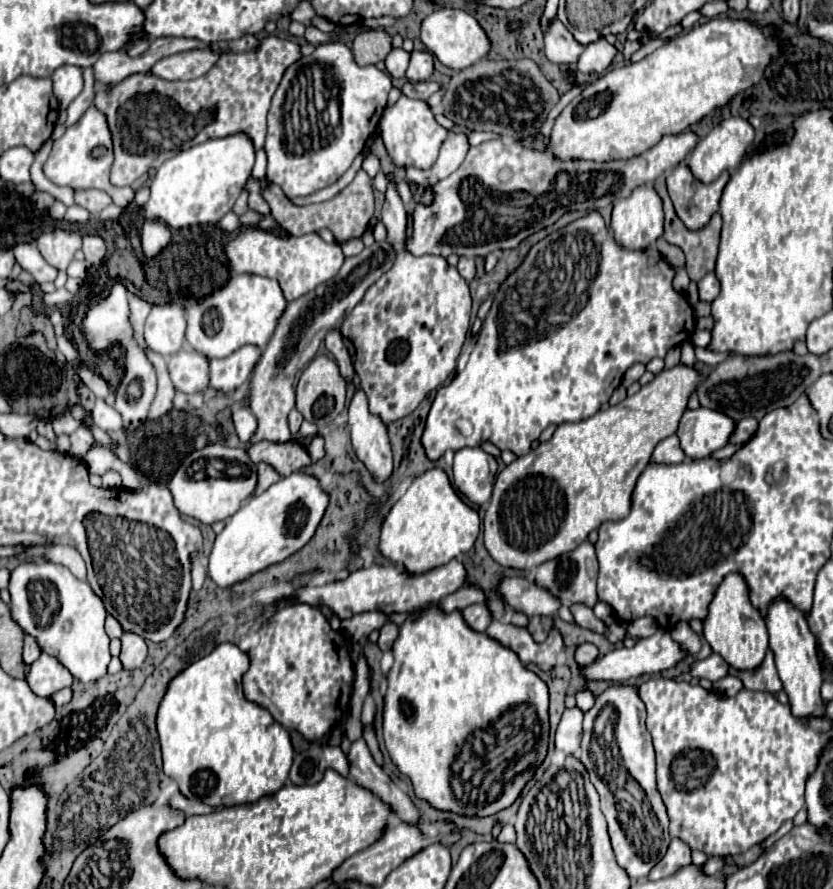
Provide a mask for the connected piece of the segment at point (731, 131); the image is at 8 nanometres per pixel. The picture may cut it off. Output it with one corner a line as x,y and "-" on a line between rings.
729,117
729,119
721,121
705,139
701,139
695,145
695,149
687,161
687,167
691,169
695,179
699,179
701,183
711,183
729,167
733,167
733,171
735,171
735,167
741,163
745,151
753,145
753,141
755,141
755,129
751,127
751,123
741,117

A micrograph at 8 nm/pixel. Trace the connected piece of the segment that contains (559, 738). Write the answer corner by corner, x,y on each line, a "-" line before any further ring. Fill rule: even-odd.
579,707
565,709
559,727
555,731
555,747
563,753
577,753
581,747
581,723
583,711

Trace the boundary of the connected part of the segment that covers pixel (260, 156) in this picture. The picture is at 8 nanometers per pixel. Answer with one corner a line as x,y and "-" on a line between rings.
263,147
257,151
257,161
255,161
255,167
253,167
253,179
263,179
265,177
265,169
267,169
267,157
265,157
265,151

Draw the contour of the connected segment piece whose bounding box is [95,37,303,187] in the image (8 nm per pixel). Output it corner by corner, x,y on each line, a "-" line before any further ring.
263,37
259,39
259,51
225,53
207,75
195,81
165,81
147,71
147,73
129,75
113,87
97,85
95,107
107,115
109,129
113,135
115,163
111,169
111,183
115,187
131,185
135,179
145,175
151,167
159,169
169,159
169,155
173,157
185,147
199,145
213,137
227,137
237,131
245,131
253,139
255,149
259,149
265,143
265,135
267,135
267,113
271,107
271,99
287,67
299,61
301,57
303,57
301,47
295,41
279,39
279,37

